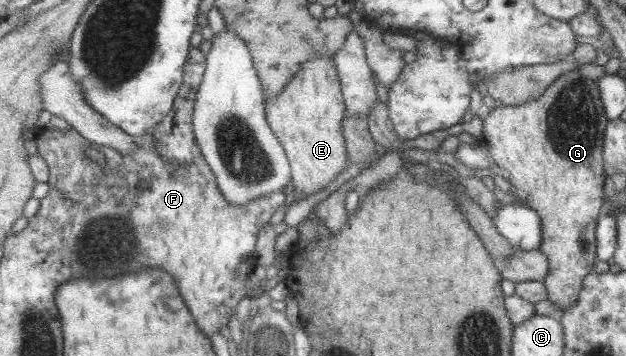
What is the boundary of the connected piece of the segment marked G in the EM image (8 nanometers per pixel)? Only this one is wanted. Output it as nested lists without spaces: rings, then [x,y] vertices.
[[[569,72],[557,77],[546,89],[541,96],[517,106],[495,105],[482,120],[482,137],[481,141],[485,145],[489,159],[498,167],[499,174],[503,179],[509,182],[513,187],[510,188],[509,194],[512,195],[512,202],[528,206],[533,209],[540,218],[541,225],[541,242],[538,249],[544,254],[548,262],[548,271],[542,278],[546,290],[546,299],[552,302],[555,307],[560,308],[559,312],[569,308],[579,296],[582,287],[583,277],[593,270],[596,262],[596,240],[594,230],[598,216],[601,214],[603,202],[603,183],[604,183],[604,164],[602,161],[602,142],[604,141],[604,130],[606,129],[608,118],[606,117],[600,94],[596,85],[596,79],[587,76],[579,76],[577,72]]]

